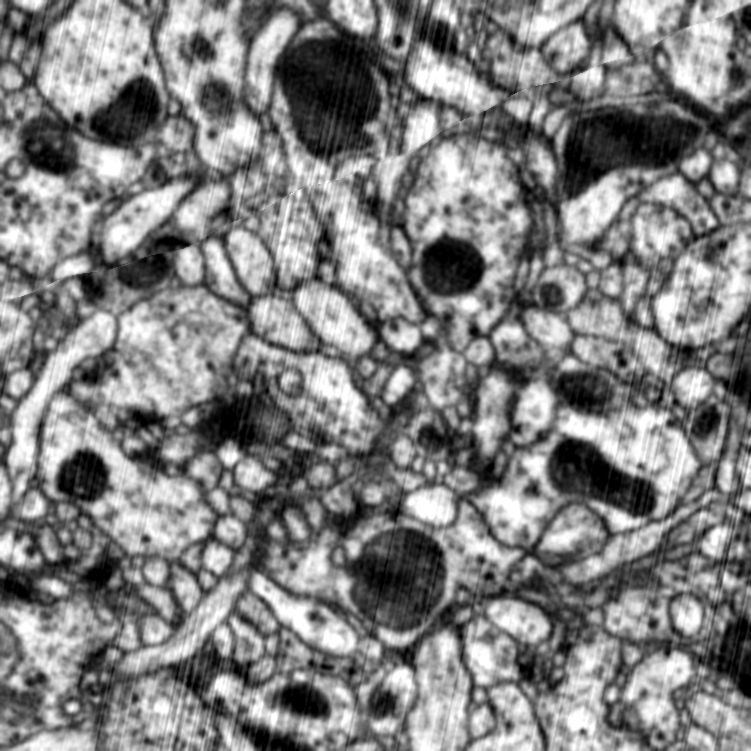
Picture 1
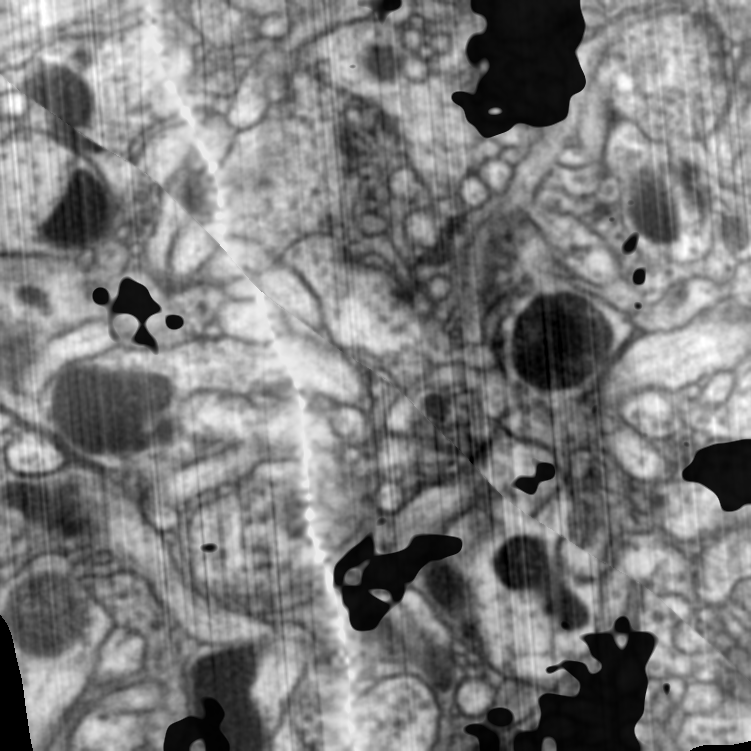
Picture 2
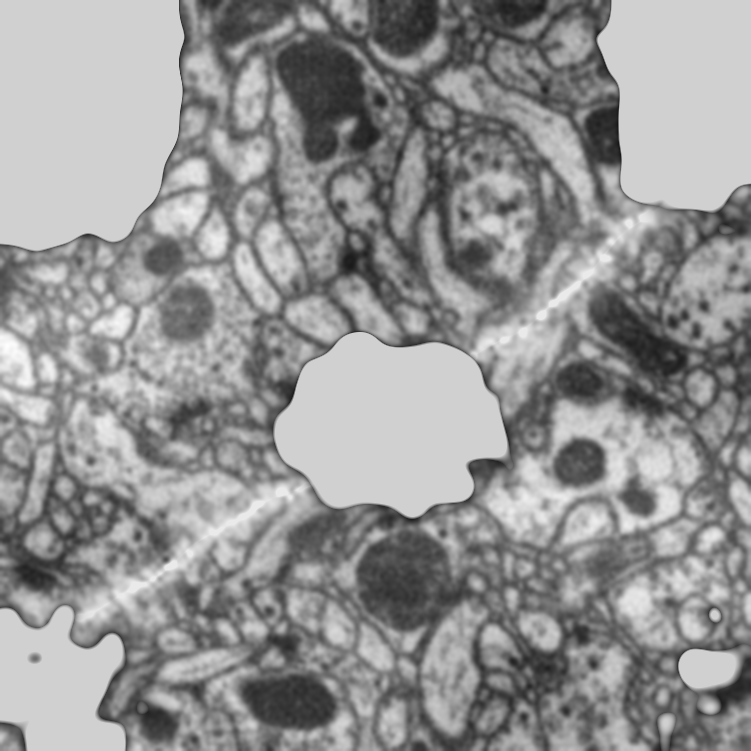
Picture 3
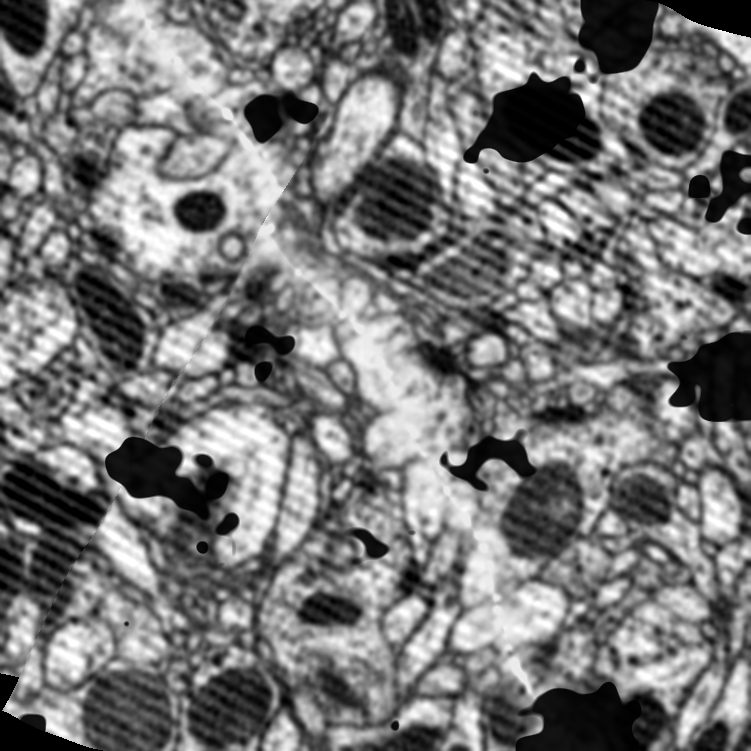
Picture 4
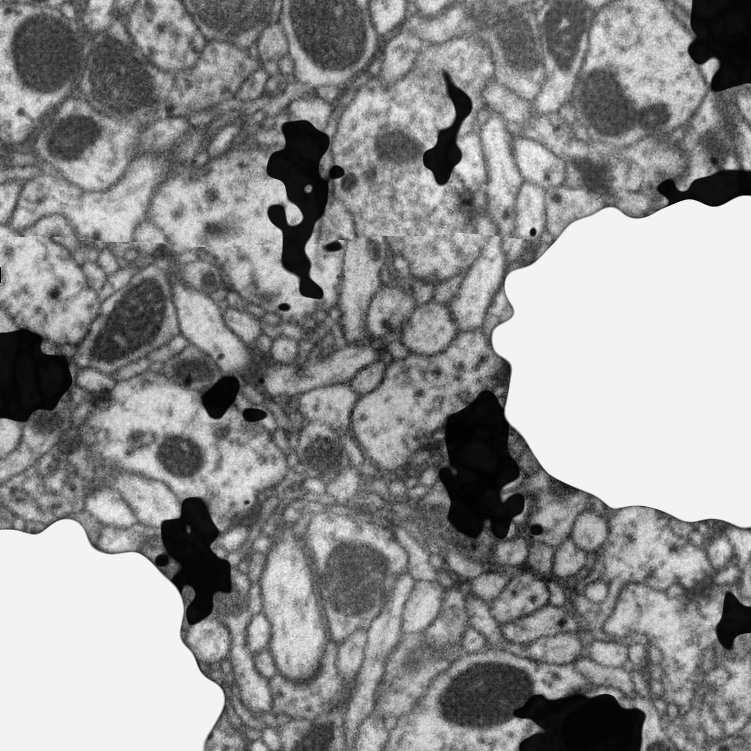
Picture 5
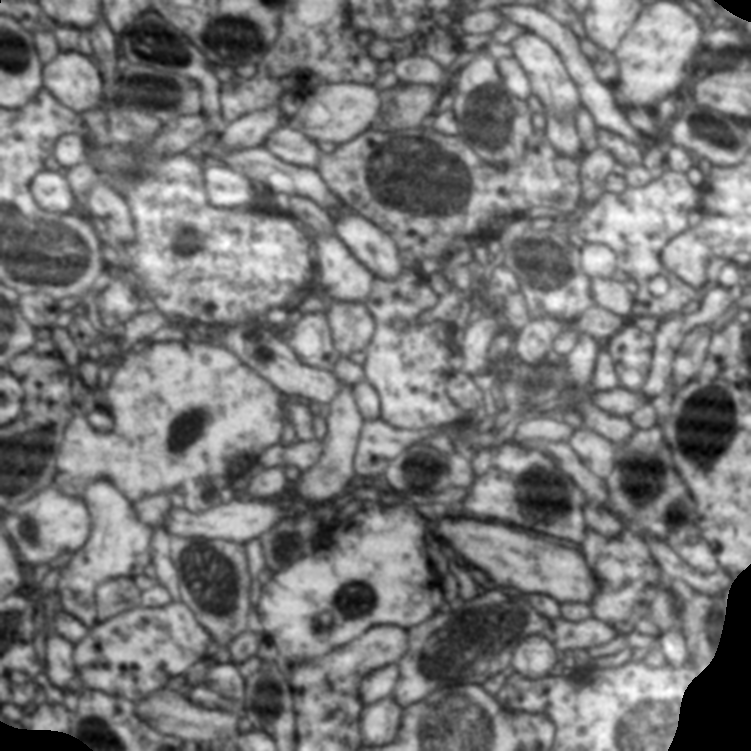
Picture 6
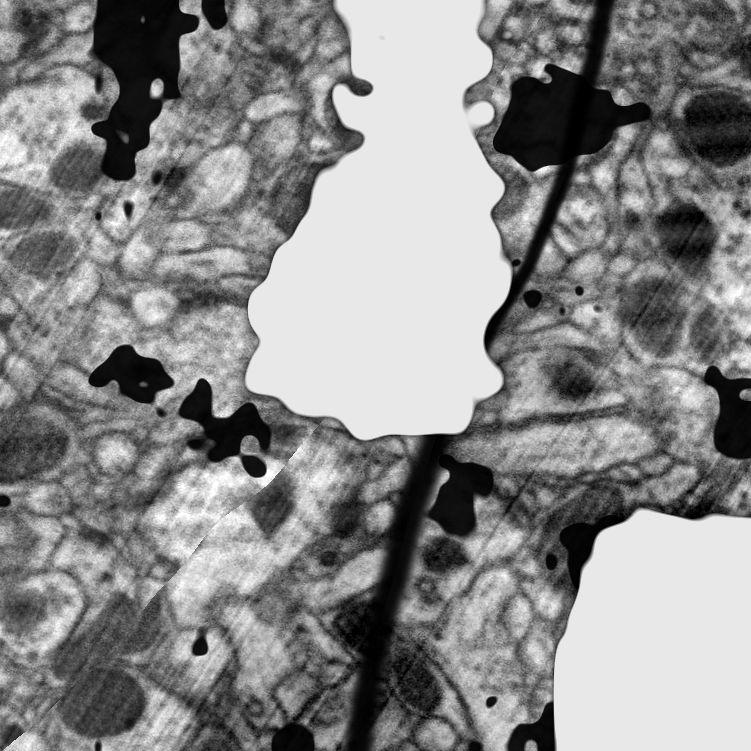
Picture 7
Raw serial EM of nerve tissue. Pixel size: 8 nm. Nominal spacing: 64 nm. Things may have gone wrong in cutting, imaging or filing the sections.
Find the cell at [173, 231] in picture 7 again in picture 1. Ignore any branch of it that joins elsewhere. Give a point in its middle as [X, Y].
[188, 264]

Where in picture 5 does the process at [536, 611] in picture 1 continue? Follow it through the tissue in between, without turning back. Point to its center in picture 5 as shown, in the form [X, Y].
[209, 640]

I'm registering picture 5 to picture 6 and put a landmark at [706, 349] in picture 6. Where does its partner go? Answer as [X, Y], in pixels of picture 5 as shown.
[558, 662]

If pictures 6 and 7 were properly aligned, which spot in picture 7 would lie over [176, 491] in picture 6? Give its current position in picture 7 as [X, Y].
[296, 569]

